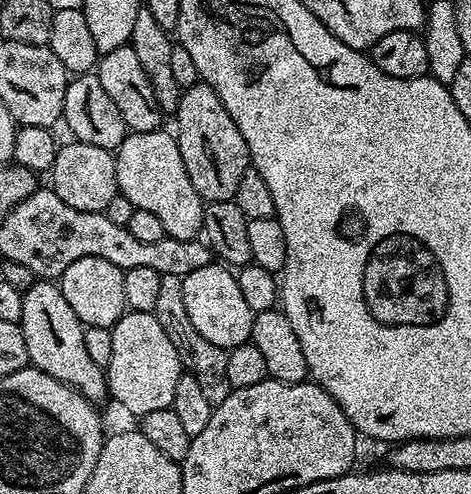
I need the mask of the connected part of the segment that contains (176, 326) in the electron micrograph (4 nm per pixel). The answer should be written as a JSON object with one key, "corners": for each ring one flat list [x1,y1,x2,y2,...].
{"corners":[[172,274,163,275,153,313,157,324,161,324,161,328,165,328,165,336,169,336,173,348,177,348,177,356,183,362,184,371,193,375,197,380,201,393,204,394,205,400,209,400,212,408,220,406,232,392,229,376,225,376,227,351,217,348,217,344,209,344,209,340,205,340,205,336,201,336,201,332,197,332,197,328,193,328,193,320,189,320,189,311,185,308,182,278]]}

